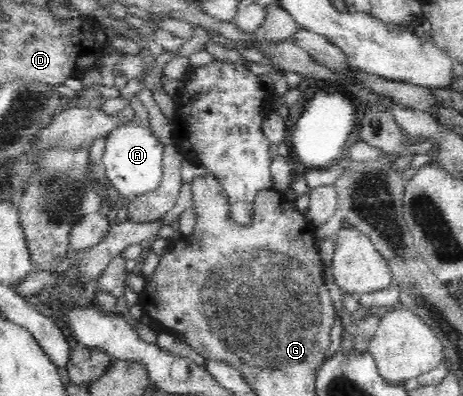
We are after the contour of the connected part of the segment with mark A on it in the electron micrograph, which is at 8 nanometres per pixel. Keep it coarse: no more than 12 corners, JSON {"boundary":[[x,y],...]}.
{"boundary":[[128,122],[112,130],[102,164],[122,199],[160,185],[166,146]]}

